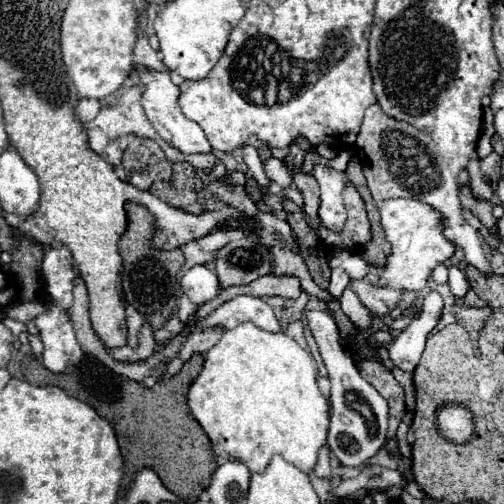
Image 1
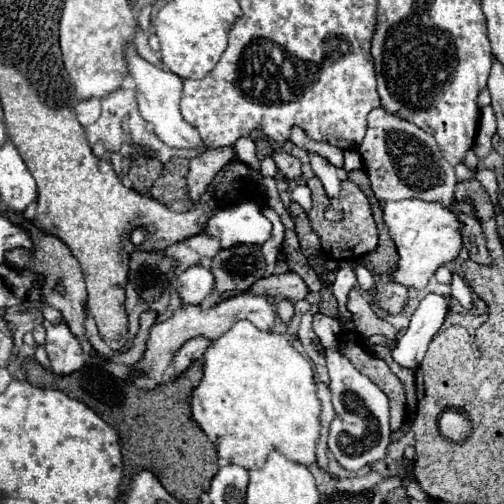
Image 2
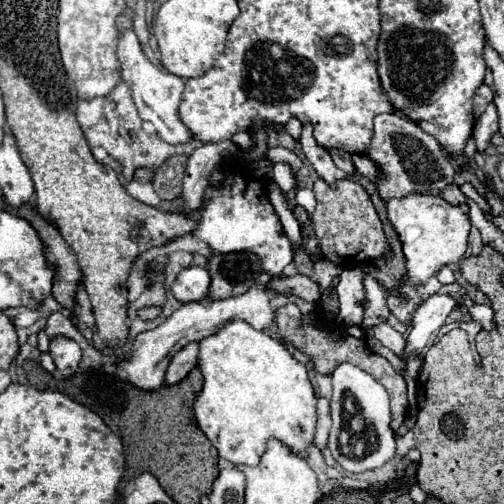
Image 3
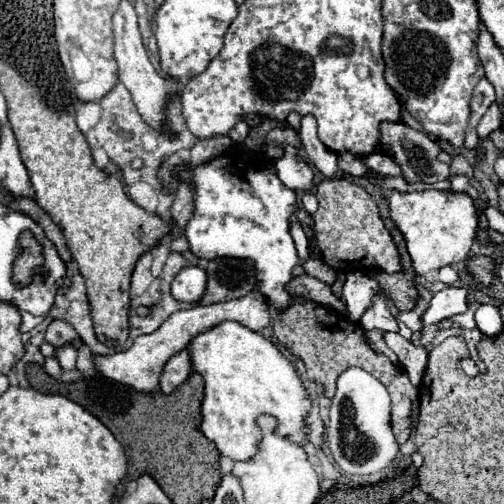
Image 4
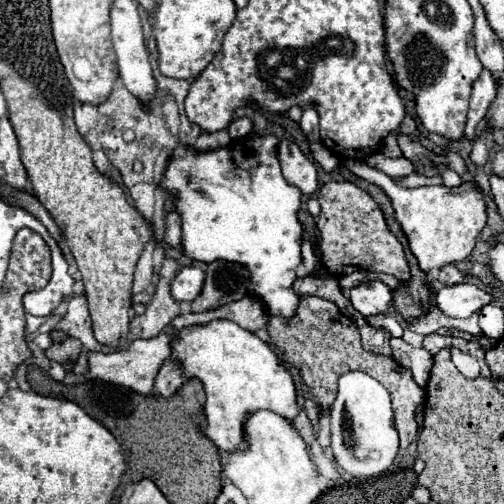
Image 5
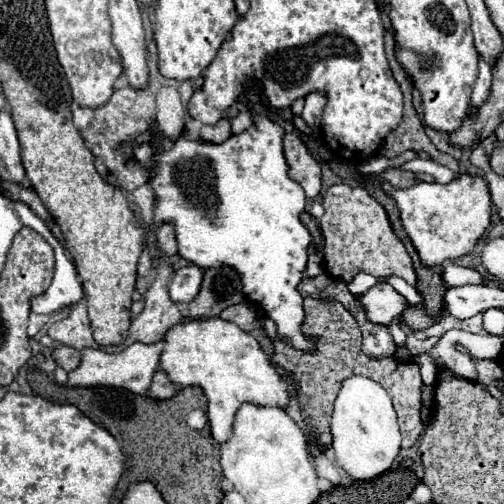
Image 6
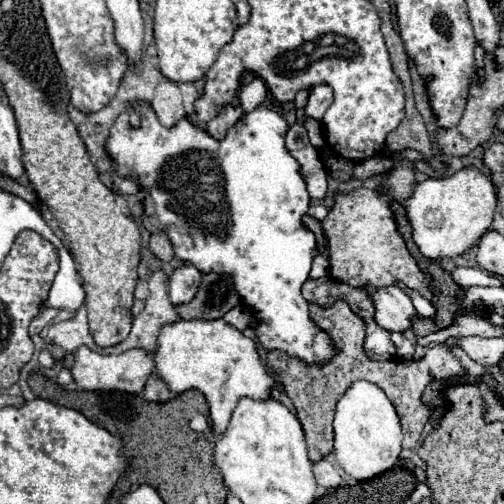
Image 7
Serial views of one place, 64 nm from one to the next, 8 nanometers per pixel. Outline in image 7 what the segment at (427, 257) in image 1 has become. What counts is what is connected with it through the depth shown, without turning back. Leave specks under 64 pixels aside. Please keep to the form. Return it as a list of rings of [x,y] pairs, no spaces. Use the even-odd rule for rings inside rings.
[[[466,166],[444,178],[426,178],[416,186],[412,198],[406,200],[412,238],[420,252],[428,258],[460,256],[490,230],[496,202],[496,186],[488,174],[480,172],[476,166]]]

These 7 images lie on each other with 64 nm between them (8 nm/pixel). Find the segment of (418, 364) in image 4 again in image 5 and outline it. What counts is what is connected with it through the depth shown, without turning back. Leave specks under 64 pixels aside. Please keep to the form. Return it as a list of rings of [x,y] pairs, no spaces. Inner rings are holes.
[[[392,338],[390,344],[392,344],[392,358],[400,366],[412,370],[416,384],[420,388],[426,388],[428,380],[430,380],[430,370],[432,370],[432,364],[434,364],[432,354],[424,348],[412,348],[400,338]]]

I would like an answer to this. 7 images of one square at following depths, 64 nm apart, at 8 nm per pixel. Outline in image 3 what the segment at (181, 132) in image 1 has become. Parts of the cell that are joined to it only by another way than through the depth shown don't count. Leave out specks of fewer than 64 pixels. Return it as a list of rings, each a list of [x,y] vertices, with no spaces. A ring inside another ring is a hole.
[[[126,8],[118,18],[116,18],[116,26],[120,32],[118,38],[118,60],[120,60],[120,68],[122,68],[122,80],[130,86],[132,96],[134,96],[134,104],[138,108],[138,114],[144,122],[150,122],[156,130],[156,134],[168,142],[168,144],[182,144],[188,142],[192,138],[190,130],[182,124],[180,116],[178,116],[178,104],[180,104],[180,96],[184,92],[184,80],[180,76],[174,76],[170,72],[162,72],[158,70],[142,52],[142,46],[138,42],[138,36],[134,32],[134,12],[132,8]]]

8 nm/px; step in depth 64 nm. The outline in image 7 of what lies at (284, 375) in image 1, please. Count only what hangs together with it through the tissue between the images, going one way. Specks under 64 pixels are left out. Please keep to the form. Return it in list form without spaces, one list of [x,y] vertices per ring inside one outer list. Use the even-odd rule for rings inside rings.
[[[178,320],[172,324],[162,326],[158,334],[158,344],[154,350],[154,374],[168,384],[168,390],[178,396],[186,390],[200,390],[208,404],[210,404],[210,418],[212,426],[218,428],[218,434],[224,432],[228,426],[228,420],[232,416],[232,410],[236,408],[236,402],[244,396],[248,398],[268,398],[270,396],[270,386],[272,386],[272,376],[262,364],[258,352],[256,352],[256,342],[252,338],[246,338],[240,330],[232,328],[224,320]]]

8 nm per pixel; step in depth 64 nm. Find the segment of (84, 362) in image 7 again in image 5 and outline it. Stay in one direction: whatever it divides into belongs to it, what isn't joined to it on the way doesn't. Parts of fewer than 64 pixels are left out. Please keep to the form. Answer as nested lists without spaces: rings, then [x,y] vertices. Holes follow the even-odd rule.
[[[162,332],[160,336],[156,336],[152,340],[134,340],[128,350],[120,350],[120,352],[112,352],[112,354],[88,352],[88,370],[84,376],[88,380],[102,380],[108,384],[118,384],[118,386],[124,386],[138,394],[152,394],[154,378],[156,378],[162,362],[170,356],[170,342],[172,342],[172,334]]]

